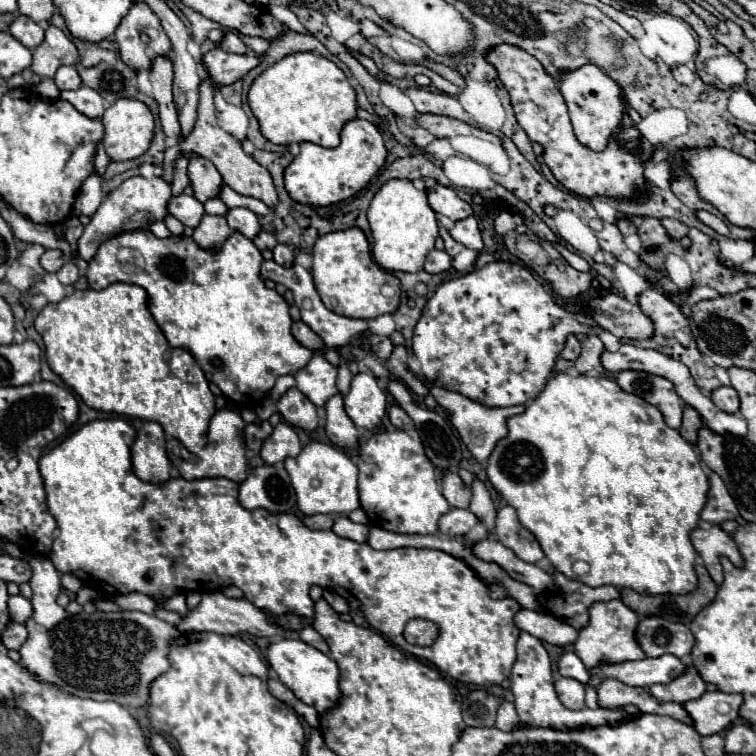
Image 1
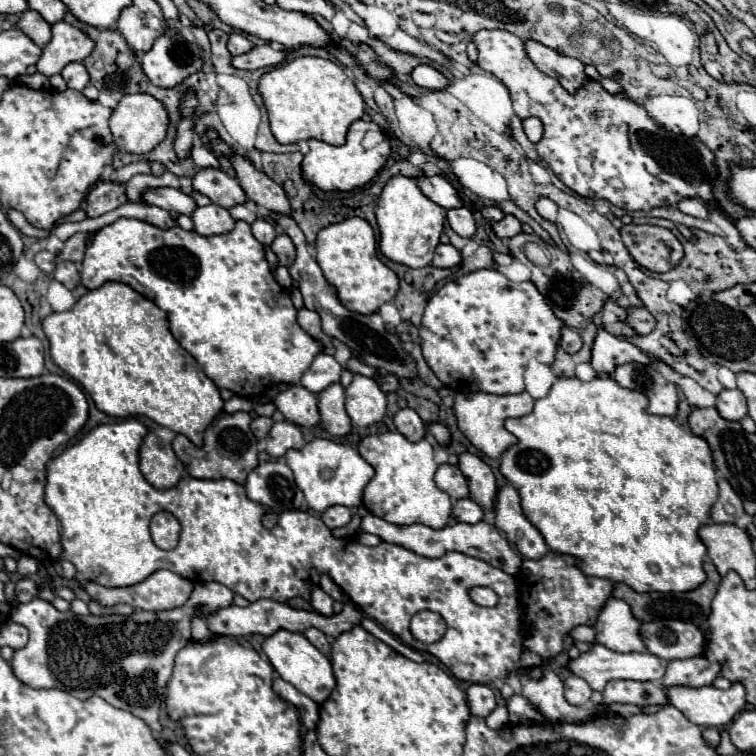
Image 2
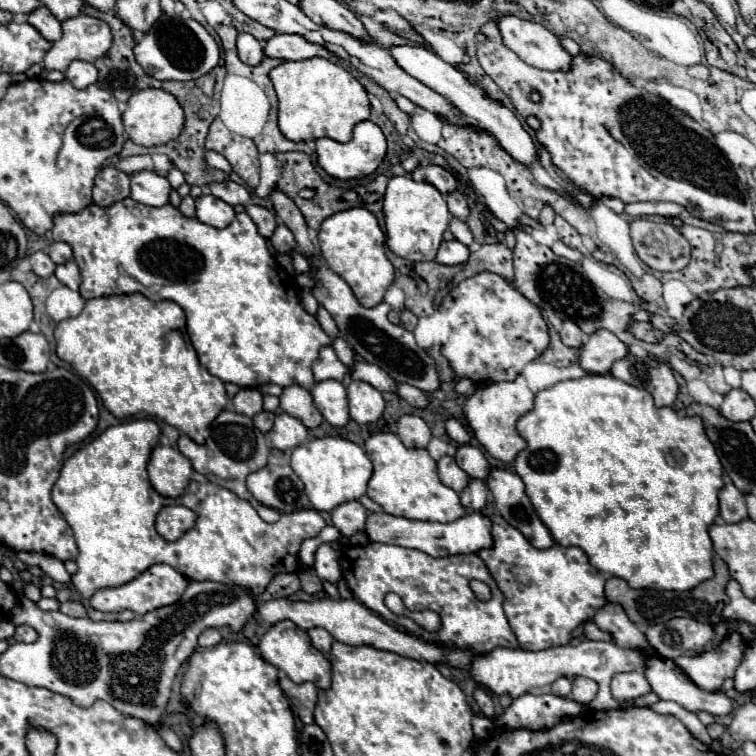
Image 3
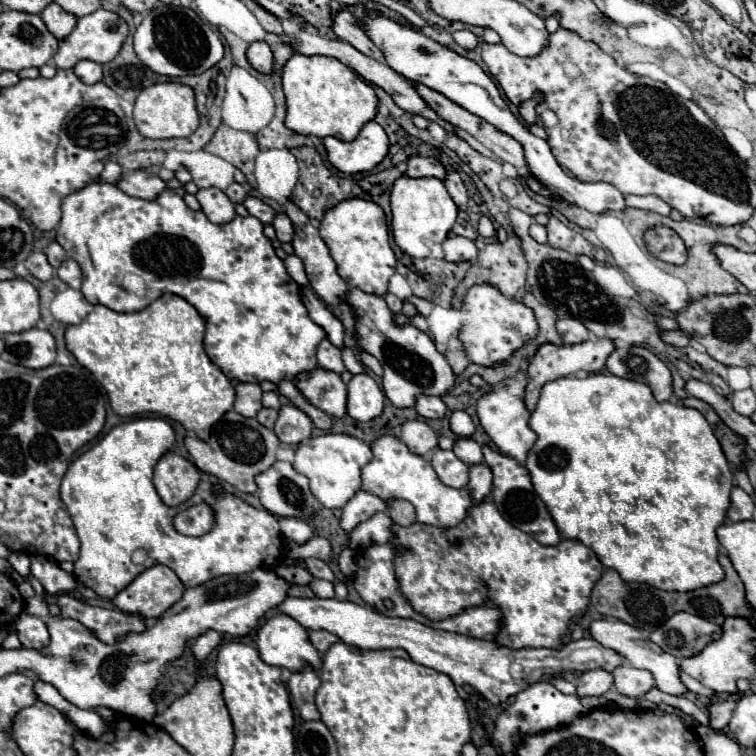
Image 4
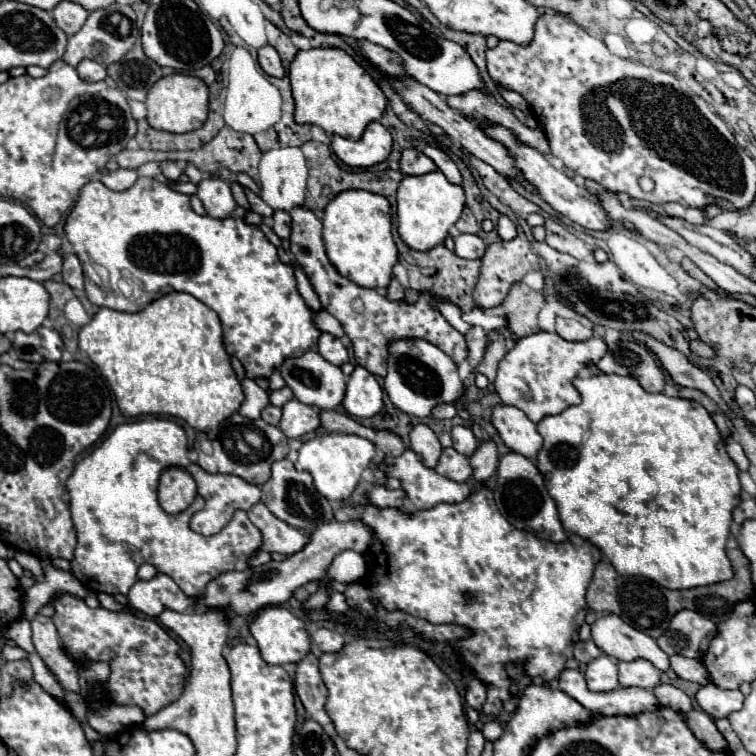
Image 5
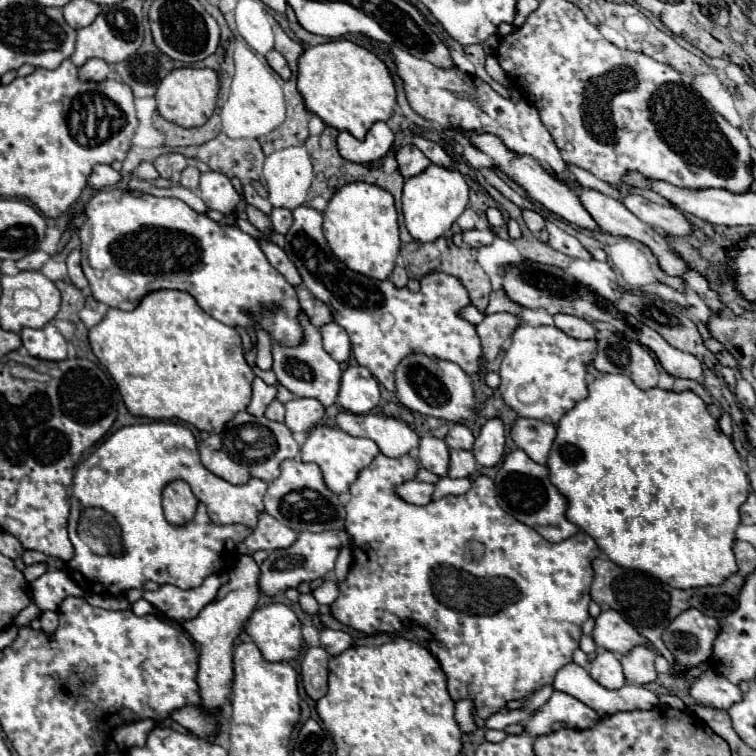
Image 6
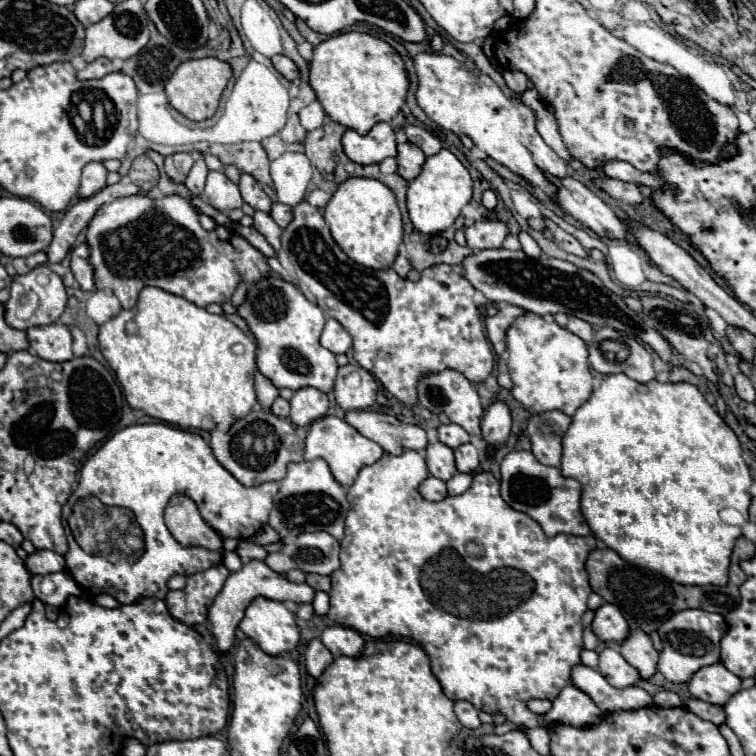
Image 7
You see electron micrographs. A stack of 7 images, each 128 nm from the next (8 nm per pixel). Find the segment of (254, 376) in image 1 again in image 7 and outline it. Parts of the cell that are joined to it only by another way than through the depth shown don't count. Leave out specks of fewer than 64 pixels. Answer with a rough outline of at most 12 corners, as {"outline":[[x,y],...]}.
{"outline":[[180,196],[102,204],[96,286],[132,308],[146,286],[208,306],[270,272]]}

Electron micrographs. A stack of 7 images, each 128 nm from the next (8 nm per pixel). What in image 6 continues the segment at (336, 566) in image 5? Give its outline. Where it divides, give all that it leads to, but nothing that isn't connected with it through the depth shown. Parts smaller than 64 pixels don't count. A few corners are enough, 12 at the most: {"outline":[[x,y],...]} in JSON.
{"outline":[[324,580],[312,591],[320,605],[330,605],[338,597],[335,581]]}

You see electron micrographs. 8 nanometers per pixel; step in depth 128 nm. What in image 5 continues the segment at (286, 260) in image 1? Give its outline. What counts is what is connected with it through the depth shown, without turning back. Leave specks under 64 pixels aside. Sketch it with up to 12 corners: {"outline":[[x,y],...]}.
{"outline":[[274,212],[274,232],[280,238],[290,236],[290,214]]}

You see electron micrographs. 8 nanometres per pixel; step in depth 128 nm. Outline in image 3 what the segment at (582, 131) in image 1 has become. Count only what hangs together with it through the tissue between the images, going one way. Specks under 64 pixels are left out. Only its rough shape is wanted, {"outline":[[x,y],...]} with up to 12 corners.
{"outline":[[500,16],[504,46],[542,70],[568,70],[572,56],[544,24]]}

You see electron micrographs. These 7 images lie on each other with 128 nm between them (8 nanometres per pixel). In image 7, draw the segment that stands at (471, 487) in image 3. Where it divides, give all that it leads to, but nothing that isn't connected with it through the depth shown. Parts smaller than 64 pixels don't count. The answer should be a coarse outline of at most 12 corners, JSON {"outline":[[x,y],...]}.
{"outline":[[492,402],[482,418],[490,446],[506,442],[512,430],[510,406]]}

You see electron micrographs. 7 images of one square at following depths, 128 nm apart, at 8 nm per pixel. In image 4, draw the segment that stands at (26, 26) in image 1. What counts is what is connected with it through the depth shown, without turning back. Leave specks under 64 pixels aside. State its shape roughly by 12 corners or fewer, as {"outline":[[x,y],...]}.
{"outline":[[56,2],[40,14],[48,30],[62,40],[76,28],[76,16]]}

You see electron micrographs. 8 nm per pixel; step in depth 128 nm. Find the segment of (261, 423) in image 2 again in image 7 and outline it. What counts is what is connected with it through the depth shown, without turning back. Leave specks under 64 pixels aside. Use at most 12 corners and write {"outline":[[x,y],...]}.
{"outline":[[278,396],[270,410],[280,418],[288,418],[290,402]]}

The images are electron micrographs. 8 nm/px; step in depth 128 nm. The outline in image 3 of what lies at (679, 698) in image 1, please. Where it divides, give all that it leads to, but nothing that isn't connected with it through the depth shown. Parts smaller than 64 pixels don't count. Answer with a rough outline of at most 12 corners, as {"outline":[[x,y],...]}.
{"outline":[[732,632],[716,650],[674,662],[700,690],[734,676],[744,638]]}

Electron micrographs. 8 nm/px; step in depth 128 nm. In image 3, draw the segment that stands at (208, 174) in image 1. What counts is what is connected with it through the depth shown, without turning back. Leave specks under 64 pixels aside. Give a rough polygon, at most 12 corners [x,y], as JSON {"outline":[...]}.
{"outline":[[212,182],[208,188],[230,206],[248,204],[248,188],[236,182]]}

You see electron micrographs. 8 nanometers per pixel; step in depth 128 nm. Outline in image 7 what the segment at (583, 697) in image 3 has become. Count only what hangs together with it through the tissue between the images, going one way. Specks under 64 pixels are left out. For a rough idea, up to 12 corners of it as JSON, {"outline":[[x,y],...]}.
{"outline":[[612,648],[600,652],[598,670],[616,688],[638,684],[640,672]]}

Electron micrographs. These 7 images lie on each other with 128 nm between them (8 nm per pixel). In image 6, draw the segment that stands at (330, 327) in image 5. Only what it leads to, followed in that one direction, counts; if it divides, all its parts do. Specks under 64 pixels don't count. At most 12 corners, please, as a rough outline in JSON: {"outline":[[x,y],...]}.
{"outline":[[294,286],[300,306],[316,326],[332,320],[330,308],[304,286]]}

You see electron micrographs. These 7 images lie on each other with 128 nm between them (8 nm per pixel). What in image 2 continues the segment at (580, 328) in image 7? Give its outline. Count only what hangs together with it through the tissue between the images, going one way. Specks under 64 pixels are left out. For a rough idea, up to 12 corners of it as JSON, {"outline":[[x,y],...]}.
{"outline":[[562,326],[560,346],[574,354],[582,348],[582,338],[572,328]]}

